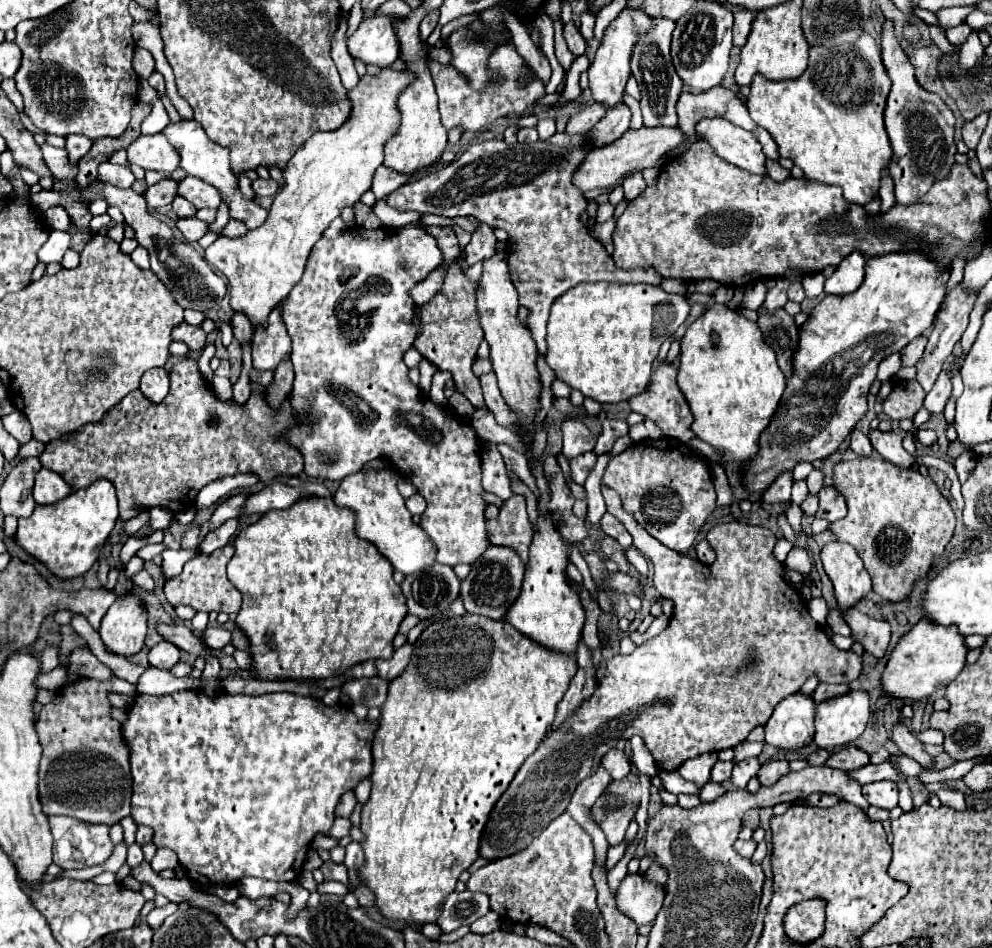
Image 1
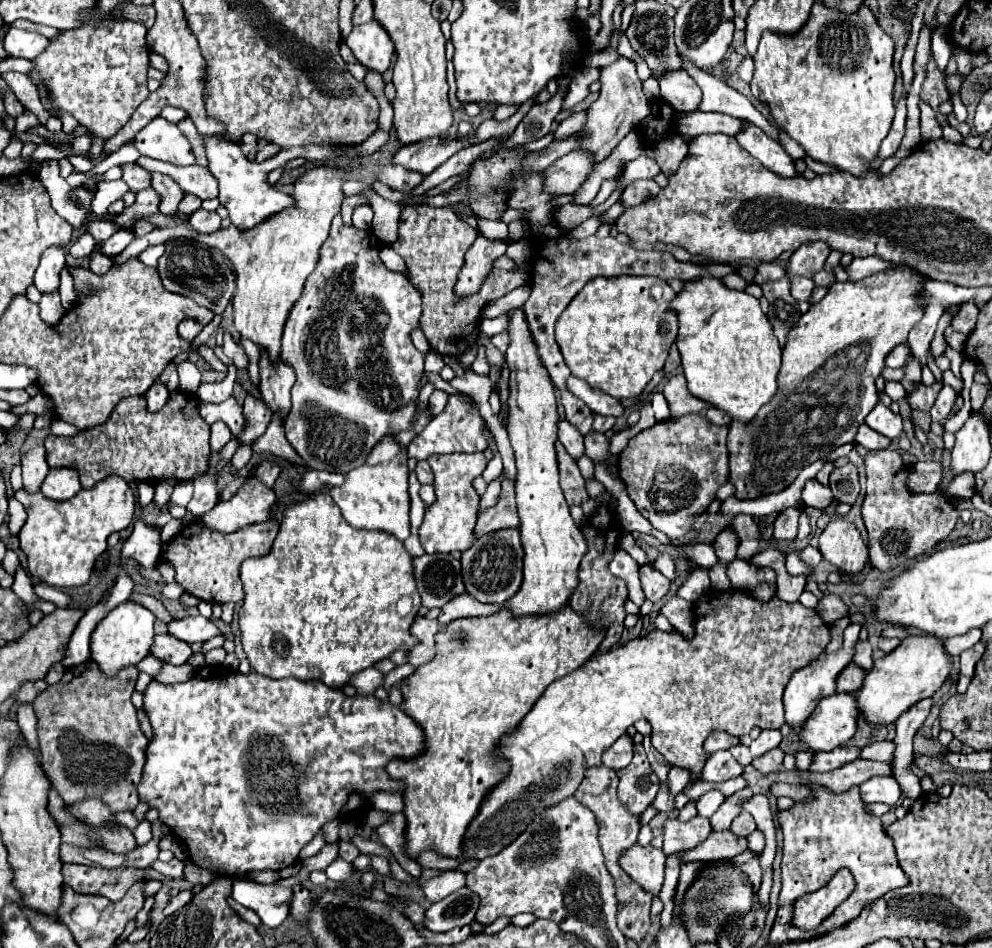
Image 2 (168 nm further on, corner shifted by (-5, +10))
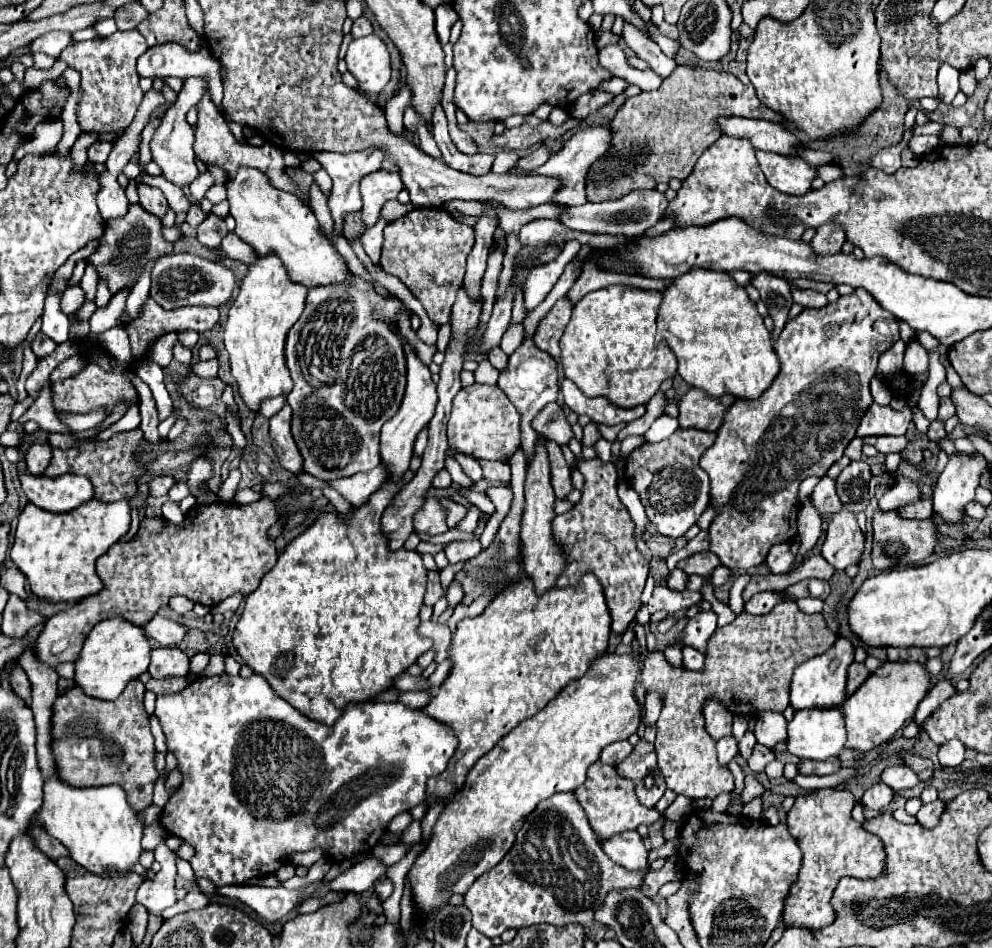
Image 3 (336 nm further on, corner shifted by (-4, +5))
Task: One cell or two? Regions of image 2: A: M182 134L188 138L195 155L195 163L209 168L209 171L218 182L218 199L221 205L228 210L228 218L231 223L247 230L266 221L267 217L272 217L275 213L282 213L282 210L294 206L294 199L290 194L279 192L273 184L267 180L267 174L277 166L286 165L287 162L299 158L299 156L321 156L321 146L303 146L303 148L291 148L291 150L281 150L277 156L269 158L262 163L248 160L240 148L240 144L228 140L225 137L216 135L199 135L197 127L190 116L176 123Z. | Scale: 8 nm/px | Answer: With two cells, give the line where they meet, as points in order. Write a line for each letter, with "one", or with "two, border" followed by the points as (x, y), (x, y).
A: two, border (200, 135), (199, 138), (208, 166)

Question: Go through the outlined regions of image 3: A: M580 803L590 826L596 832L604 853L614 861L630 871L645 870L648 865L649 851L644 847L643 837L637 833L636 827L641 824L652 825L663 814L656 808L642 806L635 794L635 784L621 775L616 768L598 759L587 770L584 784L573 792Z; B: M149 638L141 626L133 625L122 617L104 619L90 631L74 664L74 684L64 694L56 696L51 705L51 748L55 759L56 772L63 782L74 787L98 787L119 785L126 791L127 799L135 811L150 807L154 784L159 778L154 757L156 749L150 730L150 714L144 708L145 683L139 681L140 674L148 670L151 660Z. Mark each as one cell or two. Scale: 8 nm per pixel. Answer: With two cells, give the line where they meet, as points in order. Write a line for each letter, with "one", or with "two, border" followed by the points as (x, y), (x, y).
A: two, border (634, 830), (624, 830), (600, 840)
B: two, border (137, 678), (134, 678), (116, 698), (111, 700), (87, 696), (77, 686), (74, 686)

